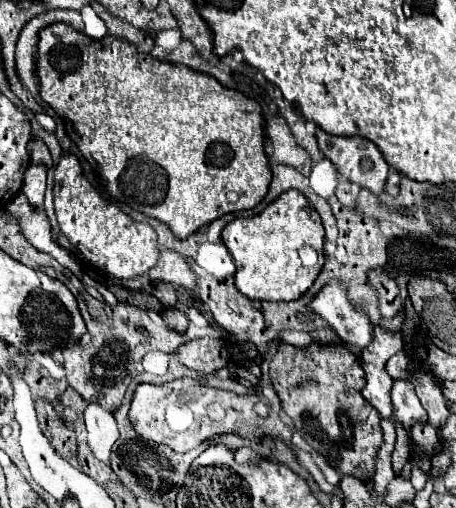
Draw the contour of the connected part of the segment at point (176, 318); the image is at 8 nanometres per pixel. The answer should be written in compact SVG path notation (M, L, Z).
M164 309L162 317L164 317L164 321L166 321L166 325L170 329L174 329L178 333L186 333L188 319L186 319L186 315L182 311L178 311L178 309Z

